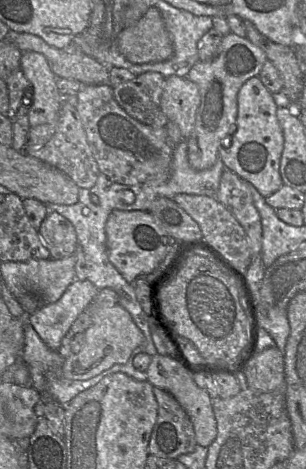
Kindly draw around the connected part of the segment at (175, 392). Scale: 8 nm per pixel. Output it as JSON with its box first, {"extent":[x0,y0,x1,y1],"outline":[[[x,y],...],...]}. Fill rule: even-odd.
{"extent":[146,353,217,447],"outline":[[[156,353],[151,357],[151,362],[146,373],[147,381],[153,387],[158,387],[170,393],[186,411],[193,424],[197,444],[209,447],[217,436],[217,422],[213,411],[213,400],[193,380],[193,375],[196,372],[187,368],[176,356],[171,358]]]}

